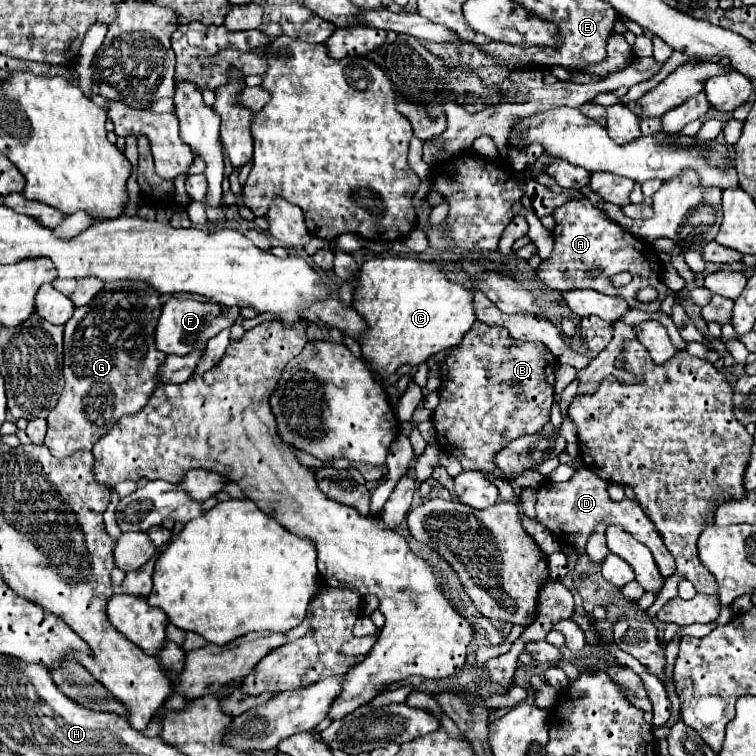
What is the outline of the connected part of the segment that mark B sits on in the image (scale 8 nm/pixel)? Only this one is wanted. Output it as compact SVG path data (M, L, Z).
M476 321L464 335L462 343L448 349L444 363L440 365L440 405L432 413L436 427L436 443L442 451L452 453L462 469L494 471L492 457L504 449L512 439L528 433L542 431L550 423L550 407L554 401L554 371L556 357L540 341L516 341L502 327L488 327L488 323Z

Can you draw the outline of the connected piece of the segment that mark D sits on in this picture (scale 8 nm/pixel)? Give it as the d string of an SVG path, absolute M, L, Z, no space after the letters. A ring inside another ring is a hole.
M586 467L578 469L572 475L572 479L566 481L566 483L548 481L536 493L536 519L546 529L550 529L560 543L566 543L566 545L570 545L570 547L574 547L578 551L584 551L586 541L592 535L592 527L596 527L600 523L618 525L626 533L630 533L634 539L644 543L652 551L660 573L664 577L670 577L674 573L674 559L672 559L670 551L666 549L666 545L662 543L662 537L658 535L656 527L652 525L648 515L642 511L640 503L638 501L630 501L630 499L622 499L622 501L616 503L616 501L608 499L606 487L608 487L608 481L600 479L596 473L588 471Z

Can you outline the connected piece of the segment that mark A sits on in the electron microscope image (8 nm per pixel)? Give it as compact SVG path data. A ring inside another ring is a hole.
M574 199L554 209L552 213L556 227L554 227L554 251L550 259L542 261L538 267L538 277L544 281L548 289L558 291L572 291L572 289L596 289L606 295L620 295L628 301L630 309L644 309L644 311L658 311L660 303L668 293L672 293L662 283L662 261L658 259L652 245L642 243L632 233L624 231L618 223L604 217L604 211L592 205L590 199ZM590 267L600 267L604 273L598 279L586 275ZM620 271L632 273L632 283L626 287L614 287L612 275ZM644 287L658 289L658 299L652 303L640 303L636 299L638 291Z

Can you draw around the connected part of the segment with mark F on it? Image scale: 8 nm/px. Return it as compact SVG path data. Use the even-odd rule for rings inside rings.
M170 297L162 307L162 315L156 325L156 347L170 355L186 355L196 345L208 343L208 339L216 337L220 331L232 327L238 319L238 307L222 307L210 301L194 301L194 299L176 299Z

